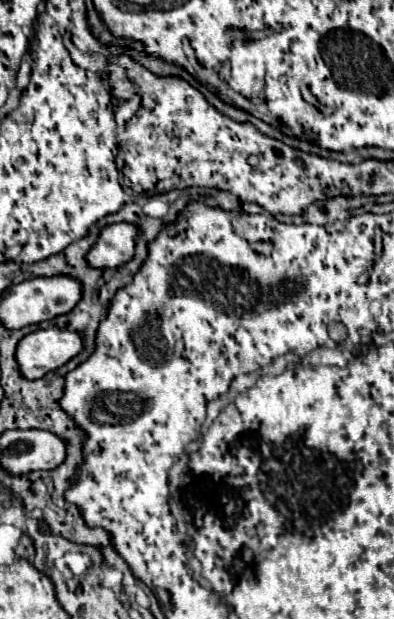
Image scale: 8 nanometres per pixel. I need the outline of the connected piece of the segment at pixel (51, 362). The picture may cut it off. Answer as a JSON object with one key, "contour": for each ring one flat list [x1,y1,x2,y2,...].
{"contour":[[60,327,36,329,20,339,16,345,16,365,26,379,42,379,48,371,54,371,68,363,82,351,80,333,72,333]]}

